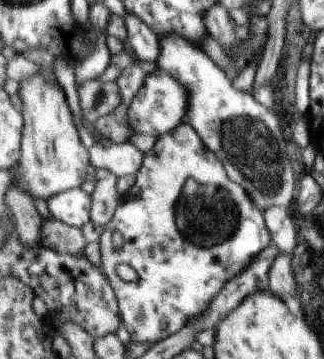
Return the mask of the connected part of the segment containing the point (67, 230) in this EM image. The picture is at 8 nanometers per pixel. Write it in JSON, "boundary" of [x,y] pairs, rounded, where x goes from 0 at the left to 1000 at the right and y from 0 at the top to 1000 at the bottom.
{"boundary":[[[157,607],[130,616],[130,682],[170,694],[191,708],[259,710],[265,699],[265,660],[247,635],[210,627],[194,616]]]}

